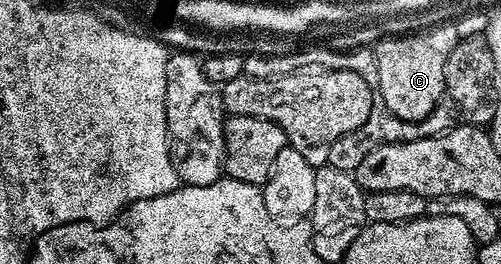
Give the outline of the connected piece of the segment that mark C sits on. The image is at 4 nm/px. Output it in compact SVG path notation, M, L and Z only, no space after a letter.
M394 34L389 40L375 45L374 51L376 59L374 84L378 89L378 100L384 103L389 111L402 120L420 121L441 107L448 87L448 66L442 66L442 62L448 62L445 56L438 56L440 52L432 50L410 50L410 44L404 42L404 34Z

